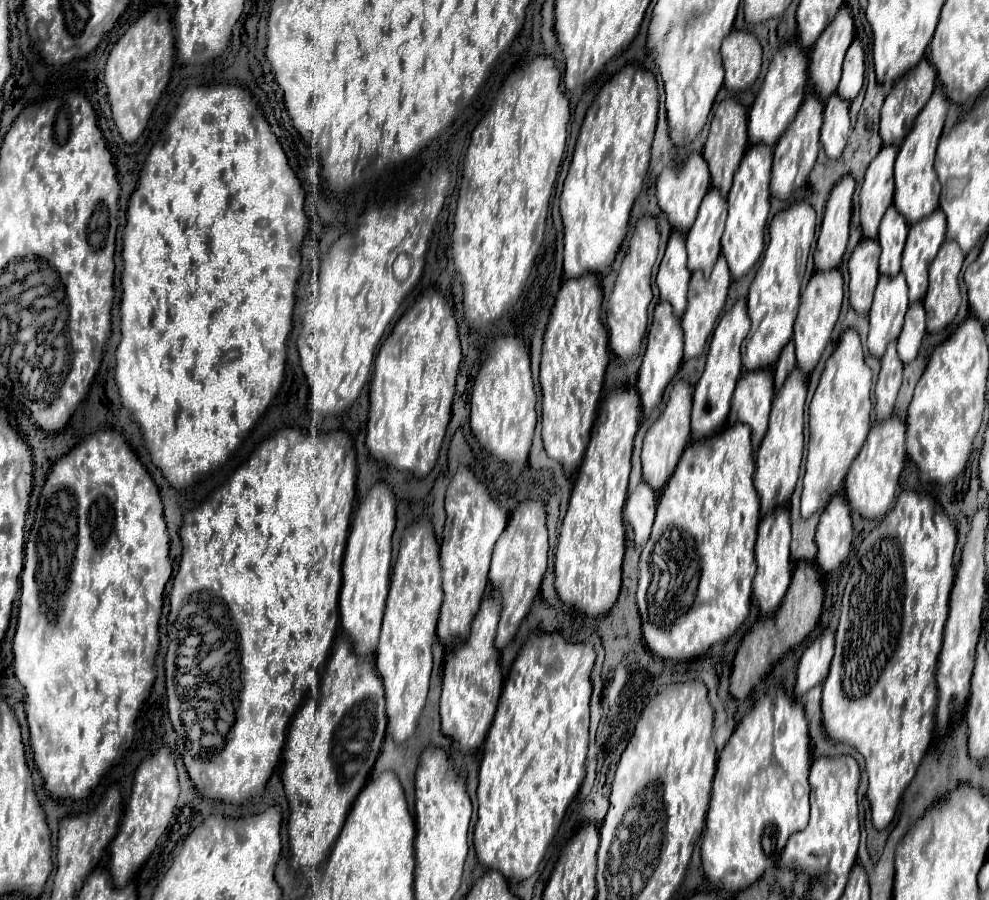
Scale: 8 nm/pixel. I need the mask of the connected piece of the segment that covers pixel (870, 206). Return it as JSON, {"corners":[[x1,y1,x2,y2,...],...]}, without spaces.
{"corners":[[883,147,871,161,861,187,861,227,865,239,877,239,879,223,893,203,893,165,899,147]]}

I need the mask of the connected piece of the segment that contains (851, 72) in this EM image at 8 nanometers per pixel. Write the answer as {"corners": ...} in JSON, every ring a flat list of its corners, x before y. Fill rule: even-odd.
{"corners":[[855,39,851,43,845,63,843,63,843,77,837,87,839,97,843,97,845,101,851,103,857,97,857,93,861,91,863,79,865,79,865,55,863,55,859,39]]}

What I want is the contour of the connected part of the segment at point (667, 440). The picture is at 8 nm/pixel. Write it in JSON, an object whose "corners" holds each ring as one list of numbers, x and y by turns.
{"corners":[[679,381,667,399,667,405,661,413,661,417,651,425,651,429,645,435,643,441,643,481,647,481,657,493,663,491,667,481,671,479,671,473,675,471,675,465,679,463,679,457,683,455,683,449,689,443,691,437,691,385,687,381]]}

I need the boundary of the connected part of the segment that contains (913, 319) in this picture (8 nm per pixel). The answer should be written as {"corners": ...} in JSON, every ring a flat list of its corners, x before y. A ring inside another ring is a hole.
{"corners":[[917,301,917,303,909,305,905,325,899,335,897,351,899,351,899,359,903,363,911,363,917,357,923,335,925,335,925,309,923,309,923,303]]}

